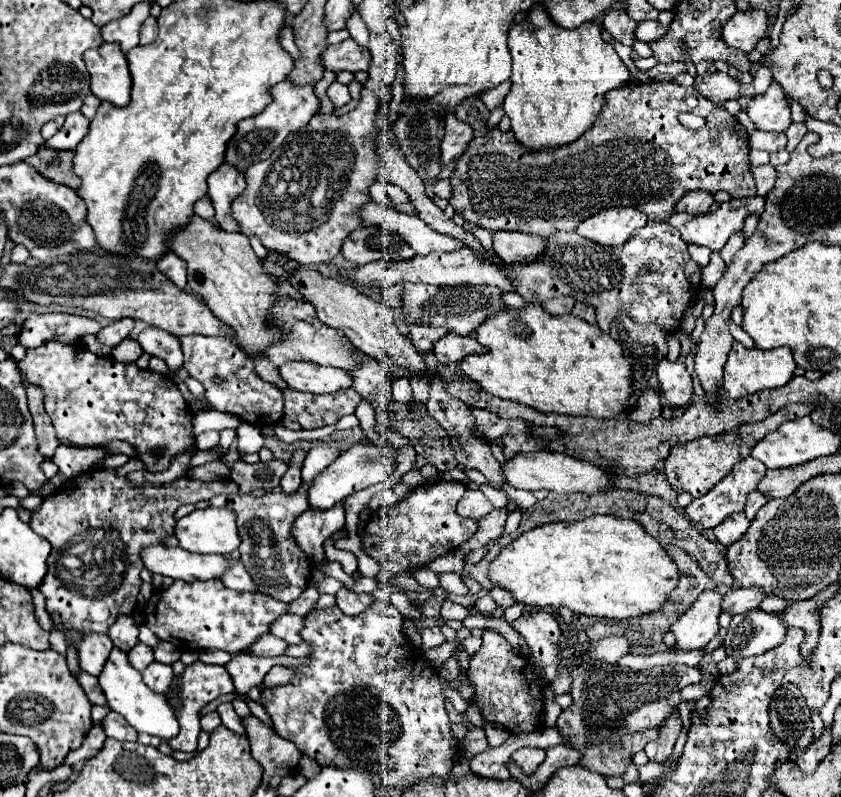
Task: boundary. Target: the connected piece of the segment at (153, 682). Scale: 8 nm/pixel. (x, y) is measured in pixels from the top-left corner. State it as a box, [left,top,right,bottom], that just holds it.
[142,662,174,694]

